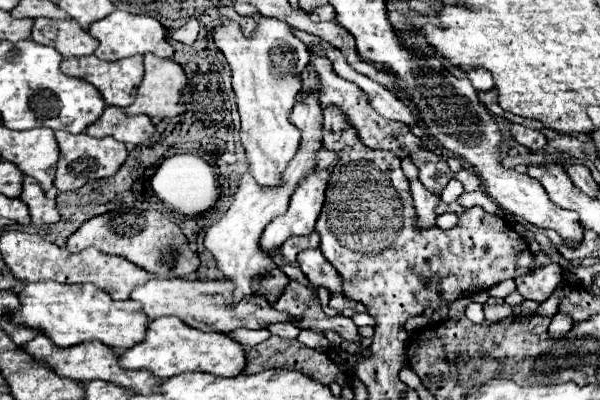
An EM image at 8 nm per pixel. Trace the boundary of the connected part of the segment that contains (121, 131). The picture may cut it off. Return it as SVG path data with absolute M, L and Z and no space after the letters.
M108 106L100 116L100 120L86 130L86 134L94 138L112 136L118 142L138 146L144 144L154 134L154 124L146 114L128 116L122 108Z

